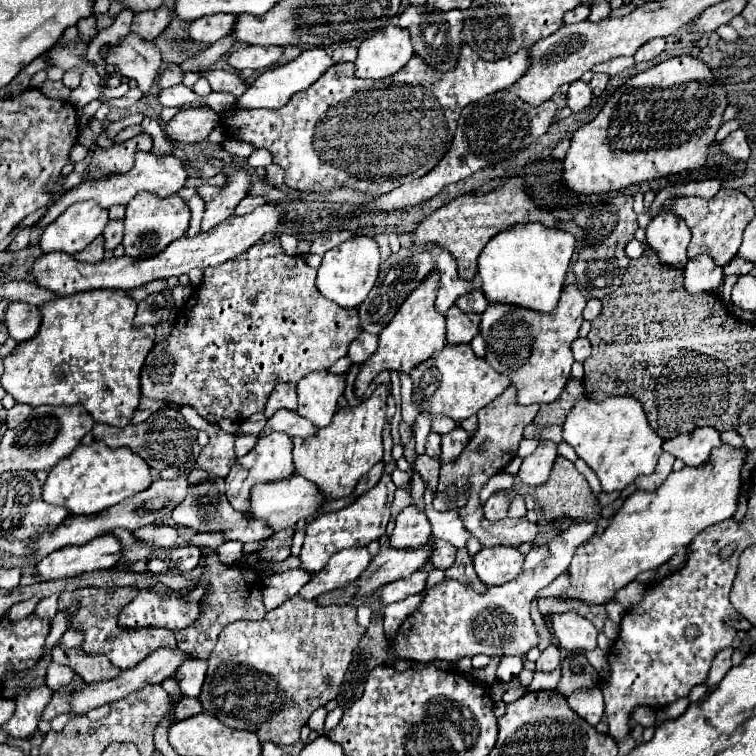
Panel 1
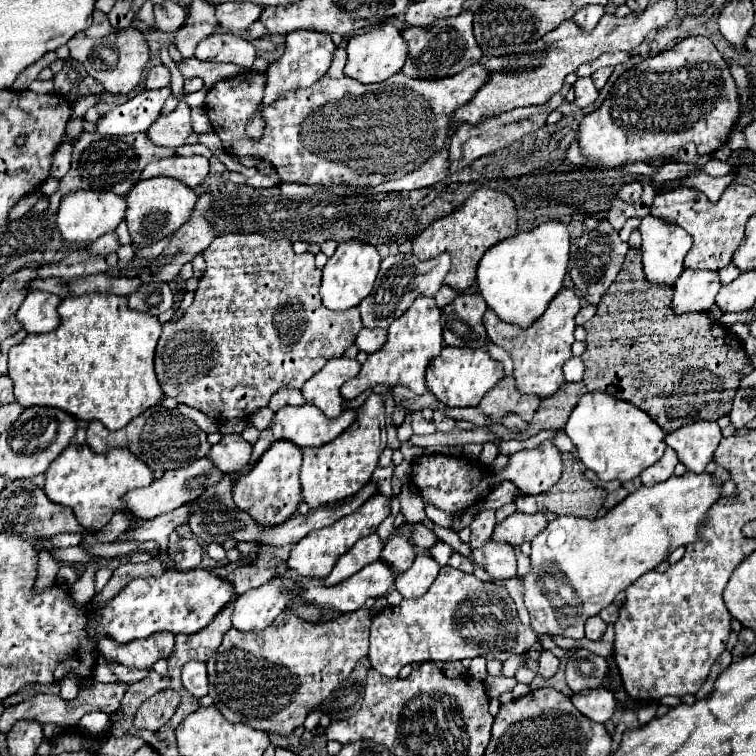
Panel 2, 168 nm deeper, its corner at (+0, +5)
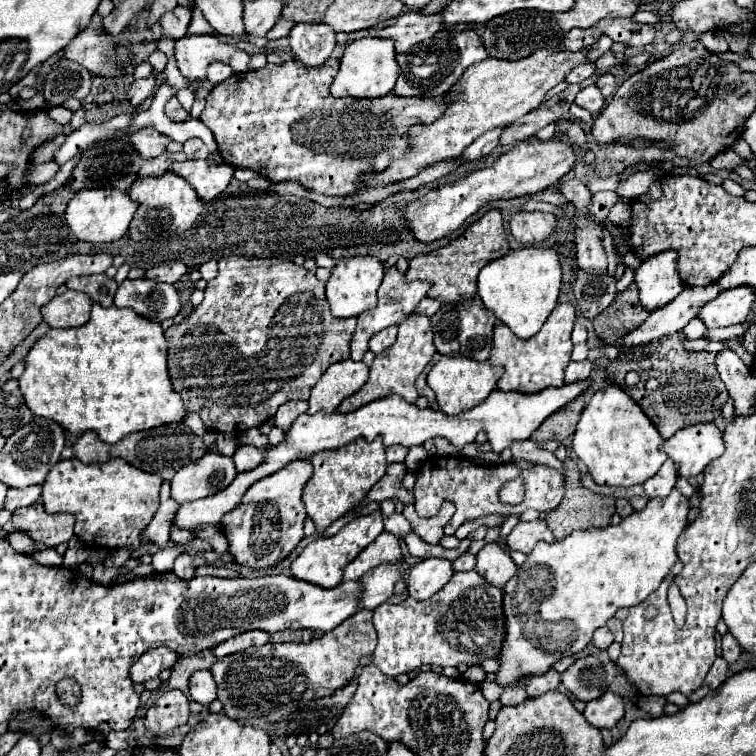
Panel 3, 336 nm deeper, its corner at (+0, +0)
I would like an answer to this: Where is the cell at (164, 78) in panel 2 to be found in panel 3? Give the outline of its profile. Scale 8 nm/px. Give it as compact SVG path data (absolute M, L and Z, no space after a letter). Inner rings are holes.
M149 76L149 78L143 78L143 80L135 80L133 86L129 88L129 100L133 106L137 104L143 104L155 90L155 76Z

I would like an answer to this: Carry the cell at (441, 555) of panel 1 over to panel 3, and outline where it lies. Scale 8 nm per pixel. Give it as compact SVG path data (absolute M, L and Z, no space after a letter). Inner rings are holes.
M393 514L391 518L385 518L385 530L399 536L399 538L405 538L413 528L411 524L405 520L403 514Z

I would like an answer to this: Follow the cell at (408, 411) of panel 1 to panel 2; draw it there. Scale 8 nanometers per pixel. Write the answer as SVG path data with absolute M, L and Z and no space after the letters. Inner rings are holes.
M413 411L411 413L411 425L413 425L413 433L415 435L429 435L435 433L435 425L427 419L423 419L421 411Z

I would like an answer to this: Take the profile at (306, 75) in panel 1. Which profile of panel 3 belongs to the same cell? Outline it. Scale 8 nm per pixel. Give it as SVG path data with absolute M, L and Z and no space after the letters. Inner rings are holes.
M319 22L295 24L289 32L291 52L307 68L319 68L335 48L335 32Z

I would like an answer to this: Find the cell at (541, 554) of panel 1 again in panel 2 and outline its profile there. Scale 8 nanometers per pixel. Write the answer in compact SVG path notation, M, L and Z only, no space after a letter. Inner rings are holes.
M687 473L685 477L671 477L667 479L665 483L659 483L657 487L641 487L639 491L627 495L617 507L613 507L611 511L607 511L605 517L599 517L599 519L583 519L583 517L555 517L549 527L545 531L541 531L541 535L537 535L537 539L533 539L531 543L531 553L529 559L531 559L531 571L527 571L523 577L521 577L521 585L523 585L523 601L525 601L525 607L531 615L531 627L535 633L545 633L545 635L561 635L561 637L571 637L571 639L583 639L585 633L583 633L583 627L585 627L585 621L593 615L597 615L601 609L605 609L607 605L613 603L615 595L621 593L623 589L627 589L629 585L633 585L641 575L653 571L659 563L667 561L669 555L677 549L677 547L685 547L689 543L693 543L697 539L697 531L699 531L699 523L705 519L705 513L707 509L711 507L713 501L719 499L719 491L721 491L721 485L713 485L711 483L711 475L707 473Z

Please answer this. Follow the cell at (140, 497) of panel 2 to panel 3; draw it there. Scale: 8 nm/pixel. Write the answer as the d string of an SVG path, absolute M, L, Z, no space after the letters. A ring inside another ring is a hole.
M209 450L201 460L183 466L171 484L171 498L177 504L193 502L227 488L237 470L233 460Z

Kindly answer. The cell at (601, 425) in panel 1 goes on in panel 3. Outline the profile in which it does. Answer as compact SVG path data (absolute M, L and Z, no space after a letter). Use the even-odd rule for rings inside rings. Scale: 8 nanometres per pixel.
M617 386L597 390L585 406L573 434L573 450L587 466L587 472L601 486L633 486L651 478L667 454L661 452L663 438L643 410Z

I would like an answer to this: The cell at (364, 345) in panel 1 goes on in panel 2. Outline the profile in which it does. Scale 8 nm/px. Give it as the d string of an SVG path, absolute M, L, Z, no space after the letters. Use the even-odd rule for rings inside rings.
M361 329L355 345L365 353L375 353L387 341L387 329Z

